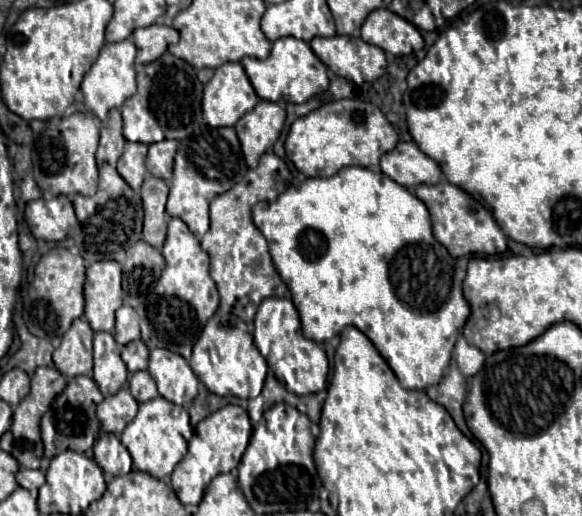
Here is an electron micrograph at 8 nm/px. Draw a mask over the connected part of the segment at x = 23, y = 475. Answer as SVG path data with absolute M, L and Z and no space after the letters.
M20 469L16 475L16 481L20 487L28 489L32 495L38 491L38 487L44 483L44 473L40 469Z

